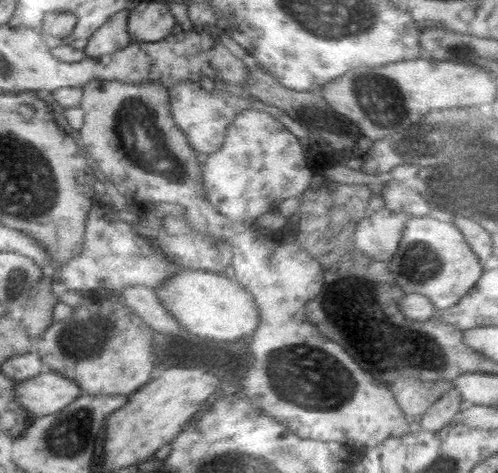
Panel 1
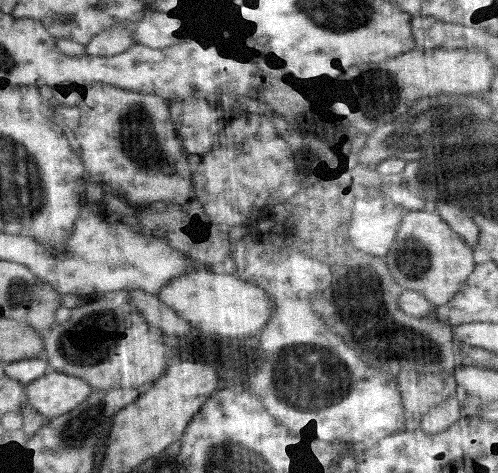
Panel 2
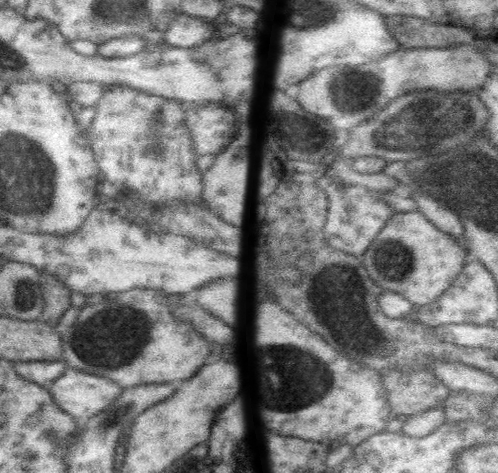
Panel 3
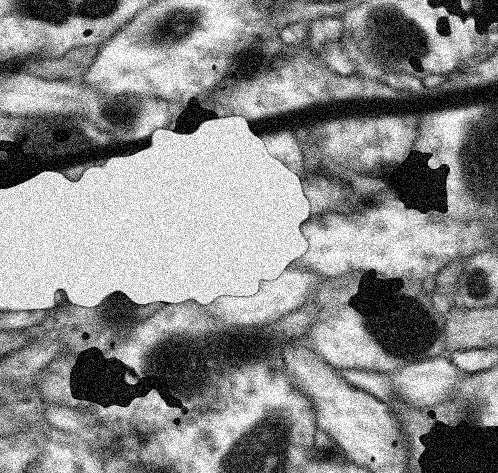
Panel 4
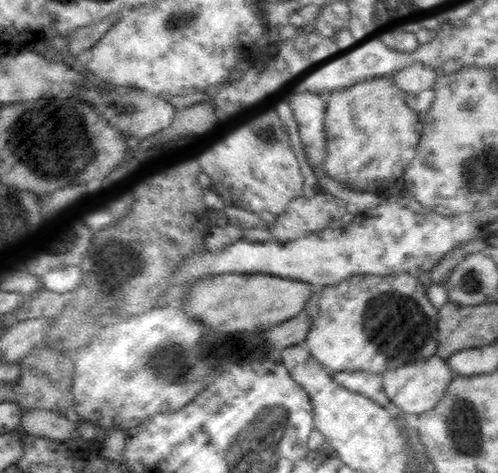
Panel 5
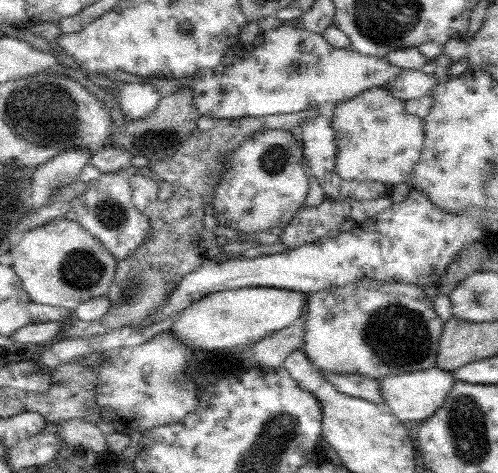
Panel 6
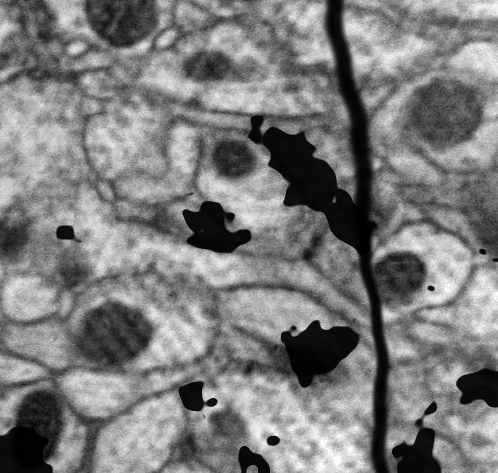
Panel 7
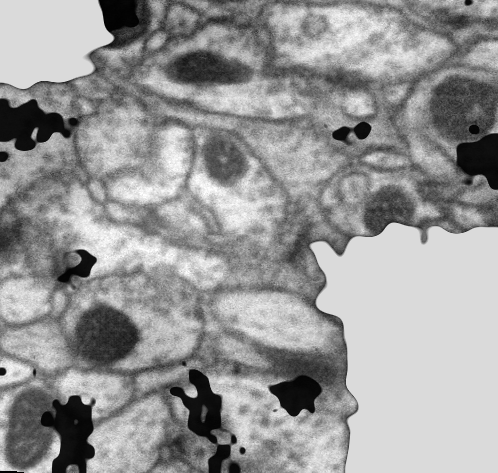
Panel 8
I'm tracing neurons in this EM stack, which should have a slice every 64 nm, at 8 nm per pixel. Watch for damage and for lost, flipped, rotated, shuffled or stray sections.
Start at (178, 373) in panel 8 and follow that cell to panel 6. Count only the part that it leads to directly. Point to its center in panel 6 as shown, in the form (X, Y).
(361, 387)

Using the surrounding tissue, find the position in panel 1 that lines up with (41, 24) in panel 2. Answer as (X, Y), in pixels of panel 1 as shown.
(39, 32)

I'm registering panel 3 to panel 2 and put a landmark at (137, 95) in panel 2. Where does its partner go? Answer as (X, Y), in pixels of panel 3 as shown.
(155, 95)

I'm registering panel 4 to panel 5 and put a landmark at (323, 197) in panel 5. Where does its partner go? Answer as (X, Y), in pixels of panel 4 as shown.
(325, 178)

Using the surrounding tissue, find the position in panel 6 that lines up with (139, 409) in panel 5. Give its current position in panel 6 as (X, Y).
(152, 423)

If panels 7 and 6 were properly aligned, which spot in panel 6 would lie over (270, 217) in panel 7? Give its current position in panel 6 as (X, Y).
(241, 219)

